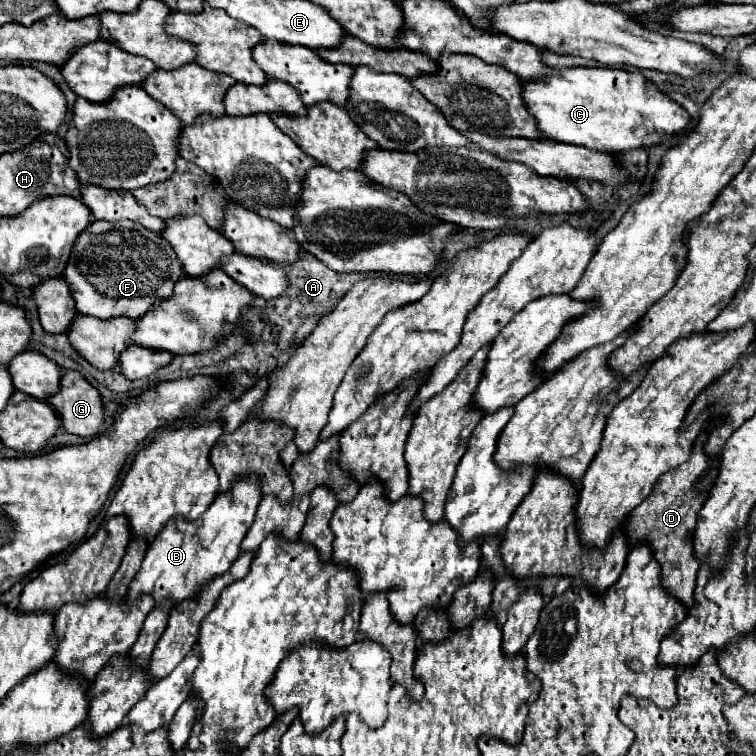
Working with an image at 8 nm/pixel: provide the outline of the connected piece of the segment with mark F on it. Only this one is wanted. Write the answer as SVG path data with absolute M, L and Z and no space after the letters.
M93 221L75 243L75 249L71 253L71 261L67 269L63 271L65 281L69 281L73 299L77 305L77 311L83 315L91 315L97 319L115 319L115 317L131 317L141 319L151 305L157 301L167 301L173 295L173 287L179 279L185 277L183 267L179 265L179 259L173 251L173 247L157 233L145 229L139 223L133 221Z

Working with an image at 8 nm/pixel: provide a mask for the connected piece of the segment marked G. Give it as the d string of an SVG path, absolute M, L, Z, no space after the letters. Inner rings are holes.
M65 371L61 391L51 397L49 403L61 413L67 433L95 437L103 431L105 417L101 393L79 371Z

